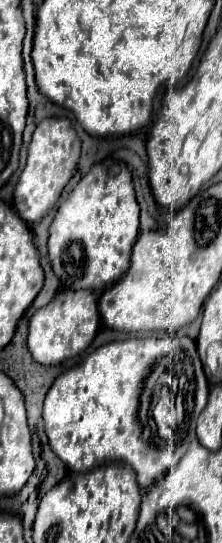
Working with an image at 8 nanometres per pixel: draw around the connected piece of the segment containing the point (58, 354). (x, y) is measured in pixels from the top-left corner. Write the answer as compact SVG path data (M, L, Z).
M66 289L56 293L56 297L38 309L28 323L28 349L36 363L58 365L68 357L76 357L88 349L100 323L96 295L88 289Z

